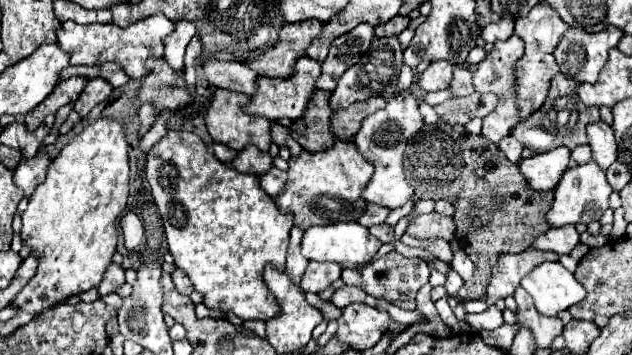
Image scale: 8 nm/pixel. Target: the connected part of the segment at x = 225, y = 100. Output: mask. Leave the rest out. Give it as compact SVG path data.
M215 88L213 92L213 100L211 100L211 106L207 108L207 114L205 114L205 124L207 124L207 130L211 134L211 138L215 142L221 142L233 150L243 150L247 144L255 144L259 150L267 152L269 150L269 144L271 144L271 134L269 134L269 126L271 122L267 118L261 118L261 116L251 116L251 114L245 114L241 104L247 100L247 96L239 96L235 92L227 92L223 88Z

